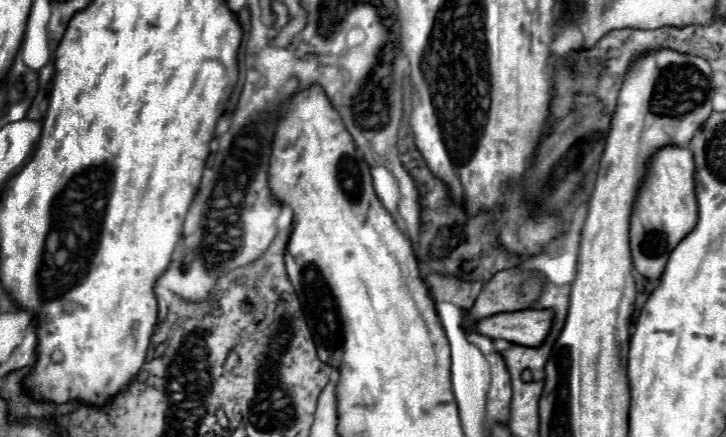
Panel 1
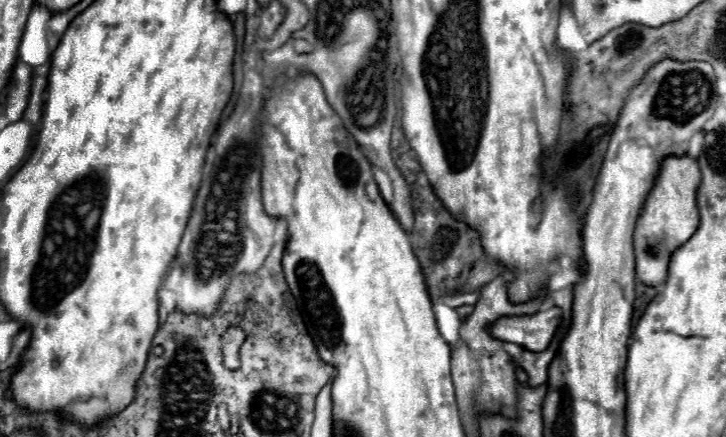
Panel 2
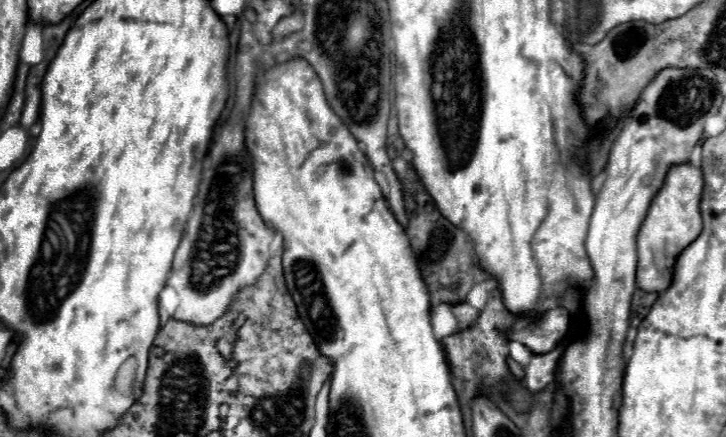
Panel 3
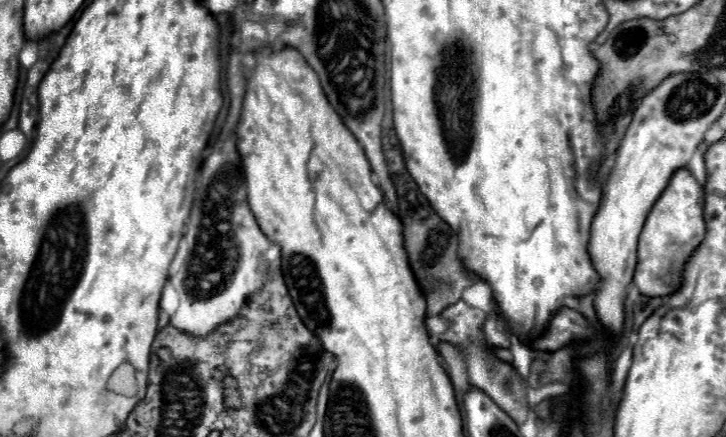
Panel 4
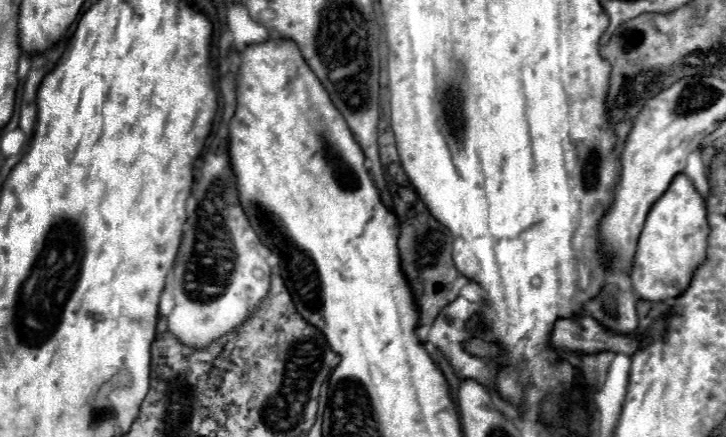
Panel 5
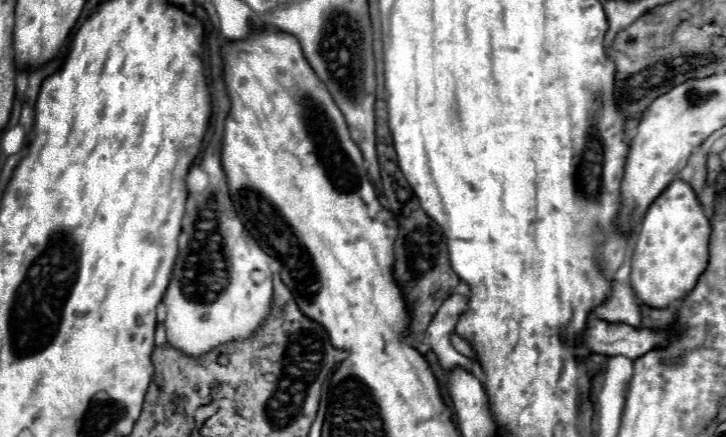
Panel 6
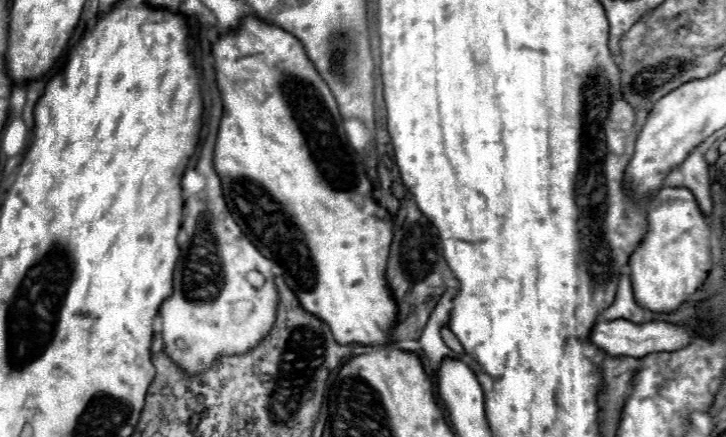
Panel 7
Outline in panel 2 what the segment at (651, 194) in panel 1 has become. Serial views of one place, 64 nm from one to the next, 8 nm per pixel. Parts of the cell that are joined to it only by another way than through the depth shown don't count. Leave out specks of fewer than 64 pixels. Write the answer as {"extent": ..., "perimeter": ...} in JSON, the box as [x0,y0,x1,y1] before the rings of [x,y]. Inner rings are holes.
{"extent":[634,156,700,286],"perimeter":[[[670,156],[664,160],[656,186],[646,198],[642,214],[634,230],[634,254],[636,254],[636,278],[644,286],[662,286],[668,278],[668,260],[680,244],[686,244],[700,226],[696,192],[700,186],[700,168],[696,160],[688,156]]]}

